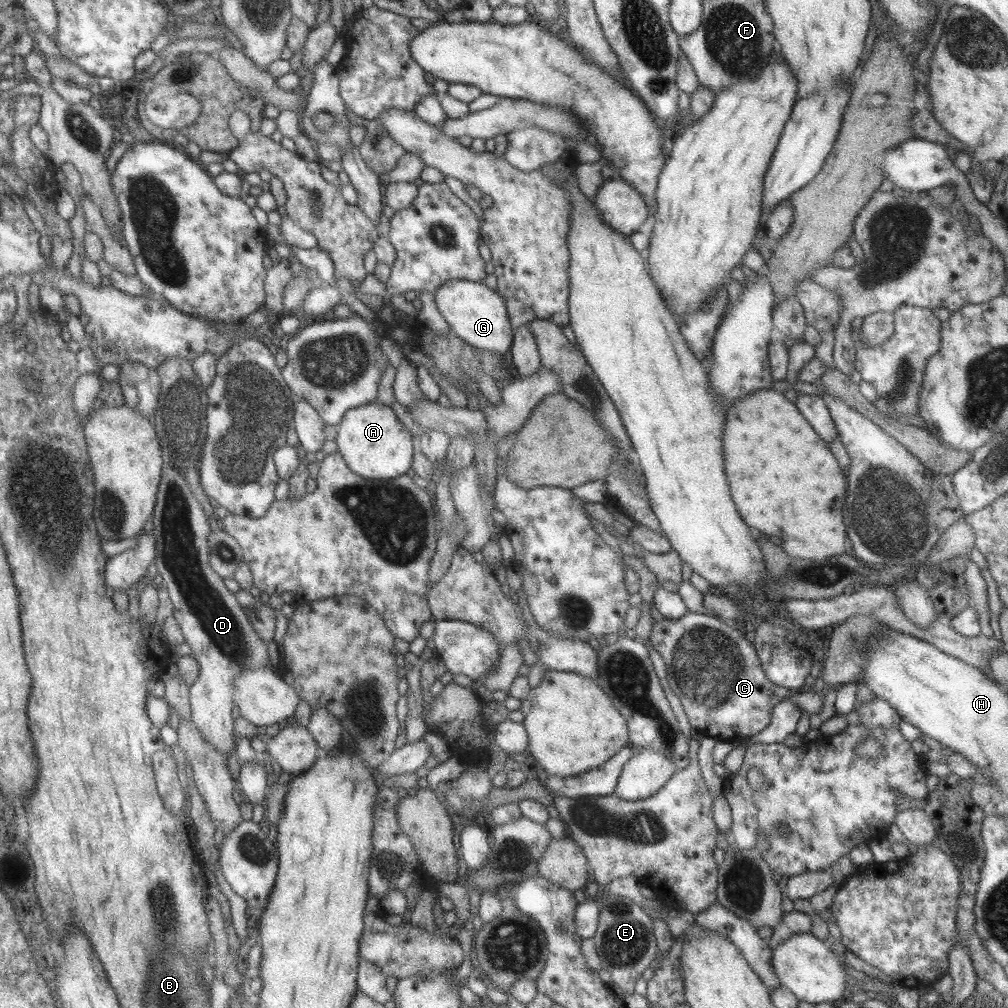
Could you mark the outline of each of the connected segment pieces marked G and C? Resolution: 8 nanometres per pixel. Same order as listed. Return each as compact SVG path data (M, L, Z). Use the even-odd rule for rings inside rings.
M451 279L441 283L432 292L434 304L448 324L449 330L470 347L489 351L502 358L512 342L511 330L506 311L506 300L488 288L482 281L475 282L463 279Z
M686 612L675 621L656 618L648 642L663 659L669 690L674 693L689 720L689 725L716 741L743 740L761 732L769 725L771 710L788 696L789 689L767 680L753 646L745 640L740 626L729 626L715 615Z

